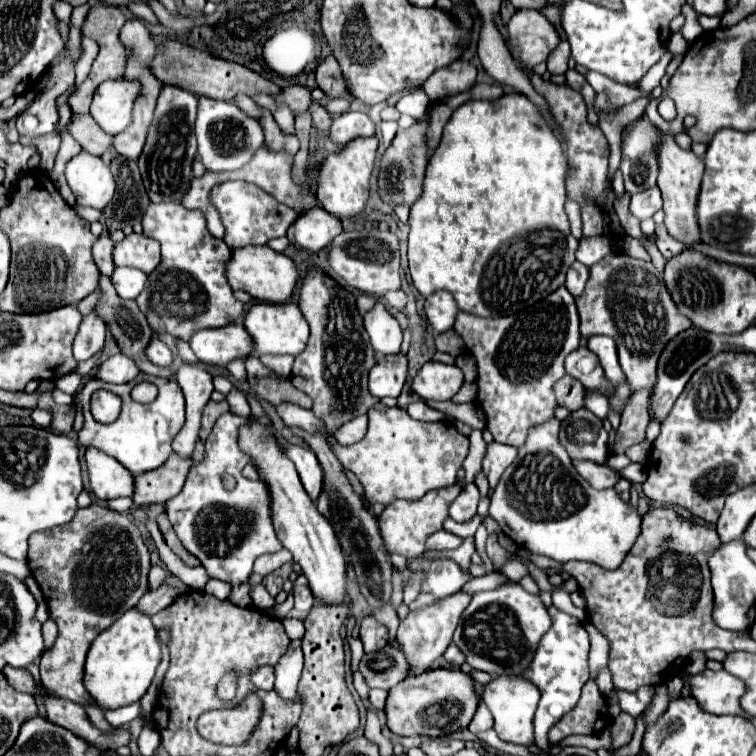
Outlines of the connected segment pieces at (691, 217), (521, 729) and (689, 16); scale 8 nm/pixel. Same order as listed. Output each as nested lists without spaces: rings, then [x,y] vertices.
[[[665,134],[659,146],[659,190],[663,194],[663,212],[665,212],[665,228],[667,232],[683,242],[685,246],[701,242],[701,232],[697,224],[697,196],[703,178],[703,160],[697,158],[691,150],[681,150],[673,136]]]
[[[493,676],[483,684],[483,702],[493,714],[493,730],[505,742],[531,746],[533,744],[533,714],[539,702],[539,690],[521,676]]]
[[[685,2],[683,8],[681,8],[681,14],[685,16],[685,26],[681,28],[681,34],[683,34],[685,40],[693,42],[693,40],[703,32],[703,28],[701,28],[699,22],[697,22],[697,12],[691,8],[691,4]]]

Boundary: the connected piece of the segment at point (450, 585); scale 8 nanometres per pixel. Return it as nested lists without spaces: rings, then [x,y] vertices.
[[[423,560],[423,562],[411,562],[409,570],[403,570],[403,584],[407,582],[407,578],[411,576],[413,570],[425,572],[421,592],[431,592],[435,596],[455,594],[471,578],[453,560]]]

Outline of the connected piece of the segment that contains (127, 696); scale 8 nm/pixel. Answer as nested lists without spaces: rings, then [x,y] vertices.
[[[133,608],[93,640],[85,662],[83,684],[99,708],[117,710],[141,700],[155,676],[159,662],[161,648],[157,642],[157,630],[149,616]]]

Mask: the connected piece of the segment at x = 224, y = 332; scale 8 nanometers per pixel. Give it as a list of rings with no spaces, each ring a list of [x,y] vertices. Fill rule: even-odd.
[[[231,324],[217,330],[197,332],[191,338],[191,348],[203,364],[225,368],[237,358],[251,356],[253,340],[243,324]]]

